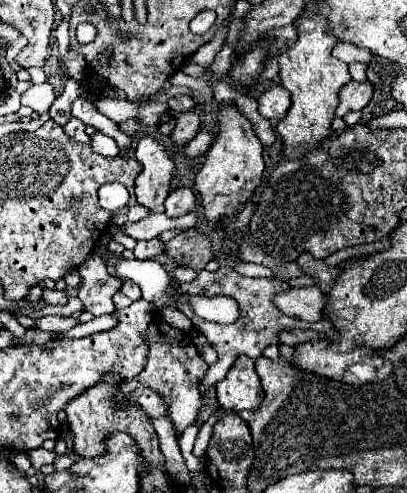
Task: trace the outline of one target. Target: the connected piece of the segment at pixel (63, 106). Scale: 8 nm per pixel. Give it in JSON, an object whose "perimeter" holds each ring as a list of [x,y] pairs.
{"perimeter":[[[68,81],[66,83],[64,93],[60,97],[56,97],[56,101],[52,103],[52,107],[48,111],[50,119],[54,119],[60,125],[66,125],[70,121],[70,117],[72,117],[70,115],[70,105],[78,97],[78,89],[80,89],[80,85],[74,85],[74,81]]]}

